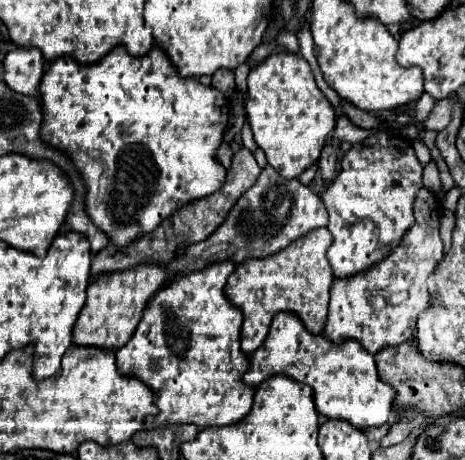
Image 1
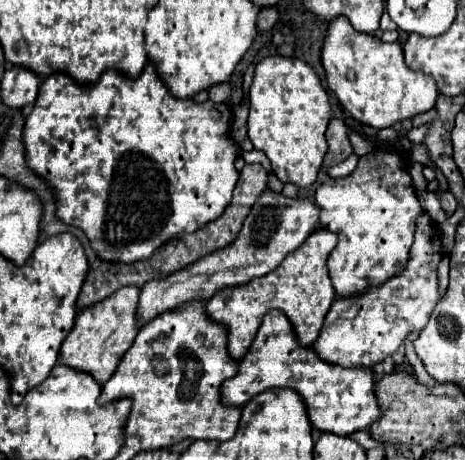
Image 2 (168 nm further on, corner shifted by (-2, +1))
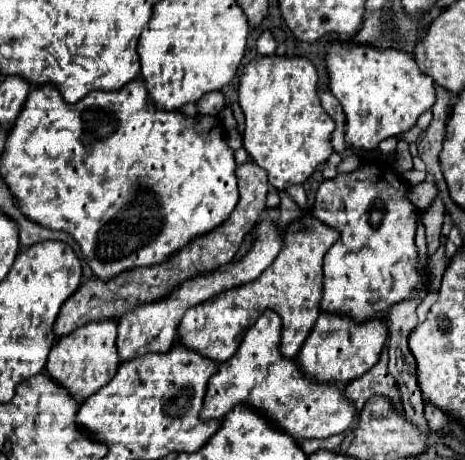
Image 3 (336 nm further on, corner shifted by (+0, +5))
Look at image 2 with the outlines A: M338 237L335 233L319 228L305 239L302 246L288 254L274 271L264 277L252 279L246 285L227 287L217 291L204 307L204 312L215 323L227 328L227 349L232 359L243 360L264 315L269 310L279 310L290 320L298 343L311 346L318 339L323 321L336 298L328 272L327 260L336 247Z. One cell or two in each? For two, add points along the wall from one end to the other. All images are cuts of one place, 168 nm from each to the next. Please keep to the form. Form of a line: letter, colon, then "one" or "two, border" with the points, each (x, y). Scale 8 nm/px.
A: one

